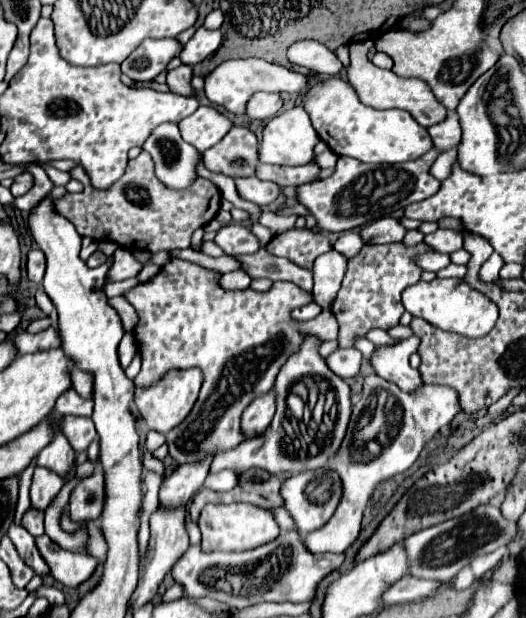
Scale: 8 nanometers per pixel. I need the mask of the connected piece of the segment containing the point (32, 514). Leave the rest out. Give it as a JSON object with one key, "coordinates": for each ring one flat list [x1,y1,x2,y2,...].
{"coordinates":[[28,509,24,519,22,519,22,527,32,533,34,537,44,535,44,511,36,511,36,509]]}

